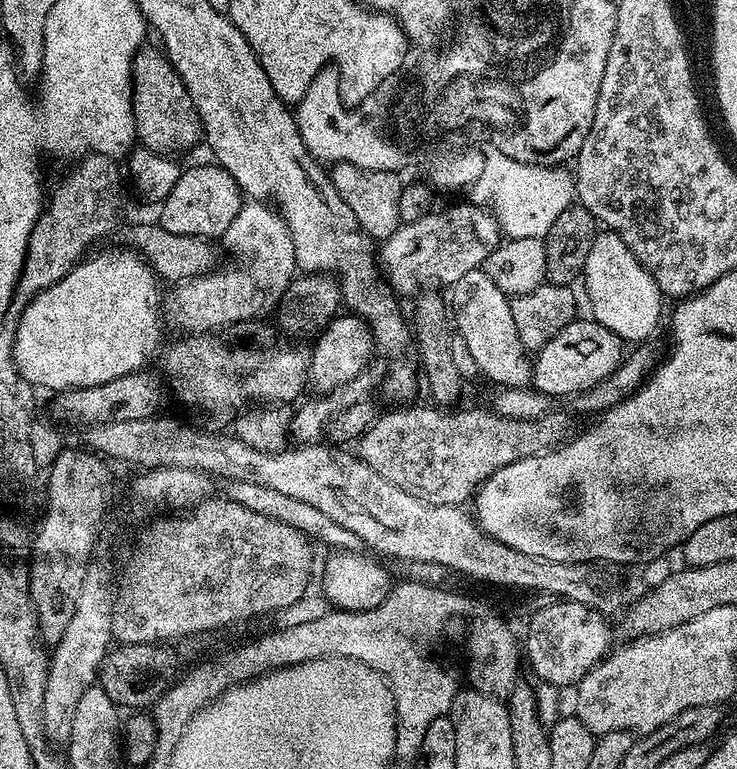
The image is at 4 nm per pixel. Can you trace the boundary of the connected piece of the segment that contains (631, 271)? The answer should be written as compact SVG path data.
M597 231L590 252L586 254L582 281L588 291L588 304L592 307L591 319L597 320L606 330L620 337L621 341L644 342L660 324L662 313L656 308L656 296L660 287L658 282L634 258L630 246L622 242L616 232Z

